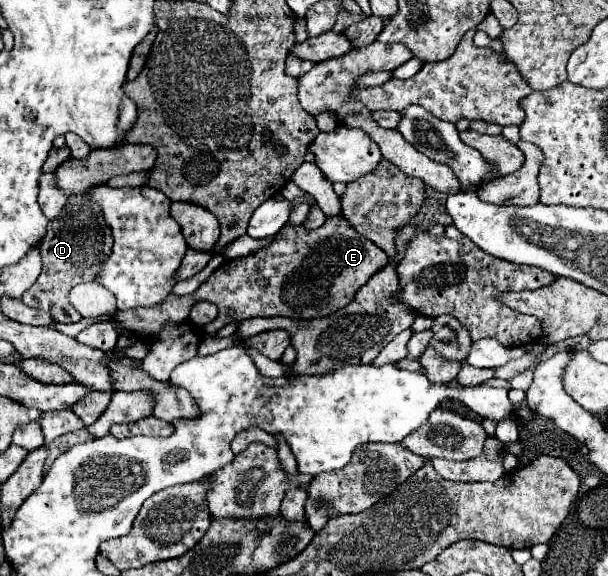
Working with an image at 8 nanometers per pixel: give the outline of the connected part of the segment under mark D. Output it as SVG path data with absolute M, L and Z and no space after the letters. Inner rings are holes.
M70 195L62 215L48 223L40 251L44 263L42 273L28 289L28 293L24 293L22 301L30 307L50 313L58 323L80 321L80 313L76 313L76 309L72 309L72 303L68 301L68 291L78 283L96 281L100 277L104 261L108 261L112 253L112 235L102 219L102 211L98 209L98 205L90 199Z

